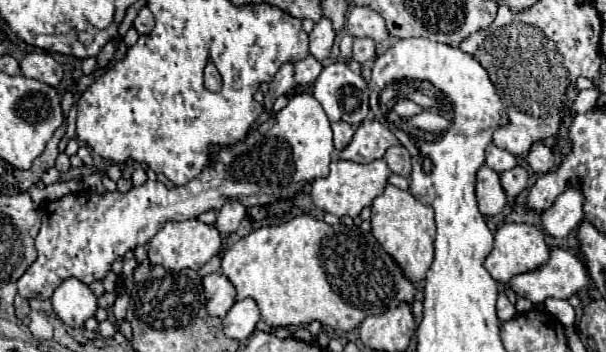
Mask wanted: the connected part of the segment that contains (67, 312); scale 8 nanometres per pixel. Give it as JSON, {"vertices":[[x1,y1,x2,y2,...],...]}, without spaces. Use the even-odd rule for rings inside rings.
{"vertices":[[67,278,51,296,53,312,69,328,83,328,85,320,97,312,97,296,77,278]]}

